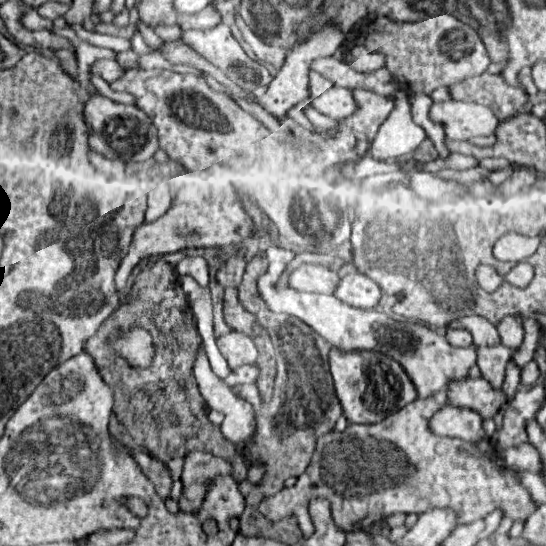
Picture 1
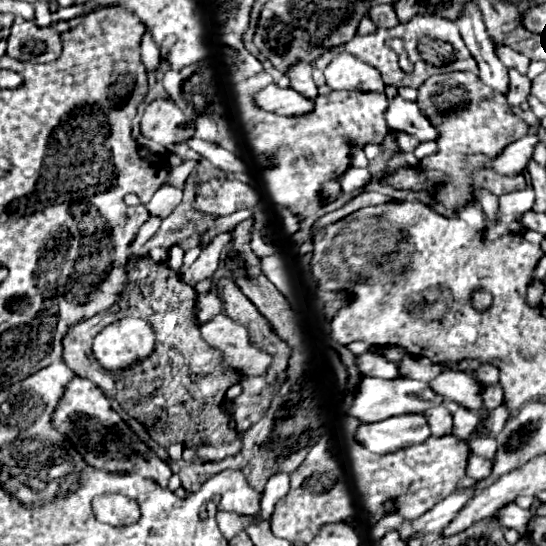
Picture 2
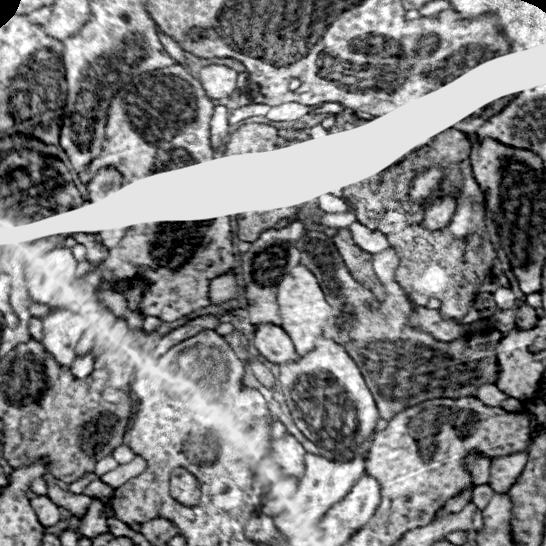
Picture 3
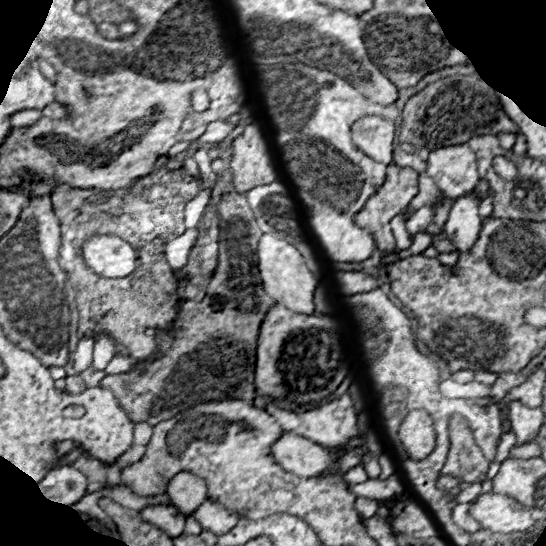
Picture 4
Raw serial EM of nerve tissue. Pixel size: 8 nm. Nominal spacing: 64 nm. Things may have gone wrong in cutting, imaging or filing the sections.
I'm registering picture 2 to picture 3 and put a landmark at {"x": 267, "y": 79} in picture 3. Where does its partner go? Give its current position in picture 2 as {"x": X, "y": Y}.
{"x": 133, "y": 168}

